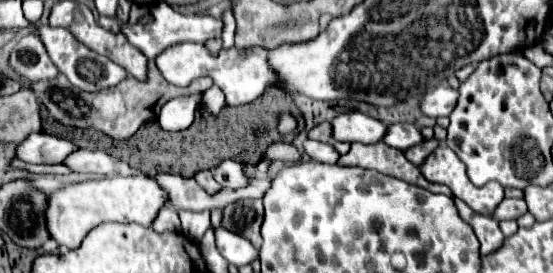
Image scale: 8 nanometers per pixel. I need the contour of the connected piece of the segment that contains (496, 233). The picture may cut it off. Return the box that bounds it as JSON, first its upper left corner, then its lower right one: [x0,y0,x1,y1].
[454,196,504,254]

